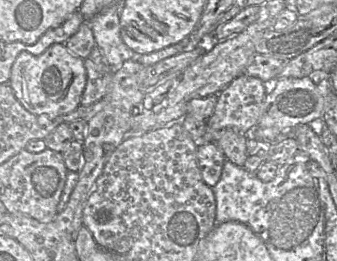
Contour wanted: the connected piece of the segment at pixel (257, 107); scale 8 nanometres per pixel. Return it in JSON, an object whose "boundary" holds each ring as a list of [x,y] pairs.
{"boundary":[[[245,73],[240,74],[232,80],[219,92],[214,113],[208,120],[207,132],[201,139],[195,139],[197,144],[201,146],[206,142],[215,142],[217,132],[223,129],[233,129],[245,134],[252,132],[259,124],[267,96],[267,87],[270,87],[270,84]]]}

